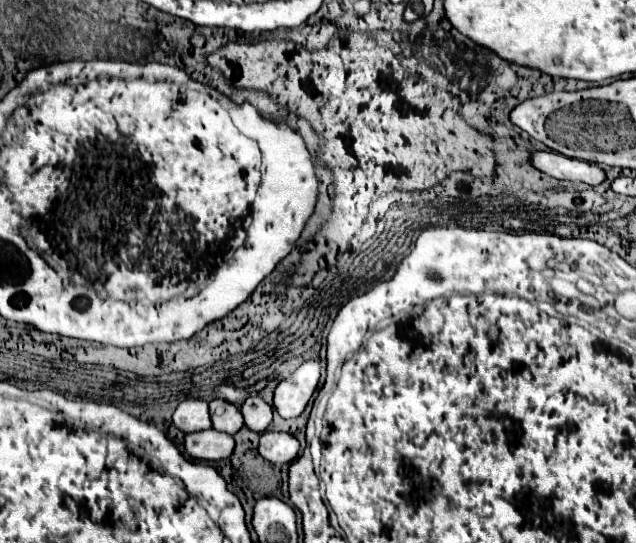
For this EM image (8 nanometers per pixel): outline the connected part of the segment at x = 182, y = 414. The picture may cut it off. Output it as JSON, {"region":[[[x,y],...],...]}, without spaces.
{"region":[[[194,398],[180,402],[180,406],[174,410],[172,422],[174,422],[174,426],[176,426],[178,430],[182,430],[184,434],[212,428],[210,412],[208,412],[208,402],[204,402],[204,400],[194,400]]]}

